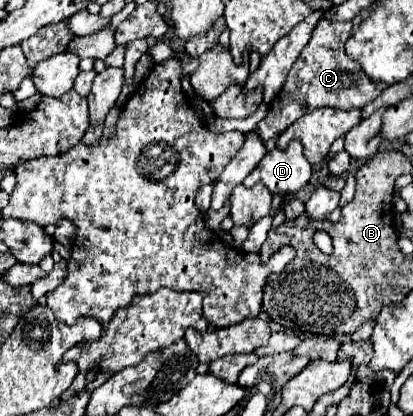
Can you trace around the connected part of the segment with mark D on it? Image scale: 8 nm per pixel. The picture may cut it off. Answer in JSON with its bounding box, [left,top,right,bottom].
[244,141,312,195]

